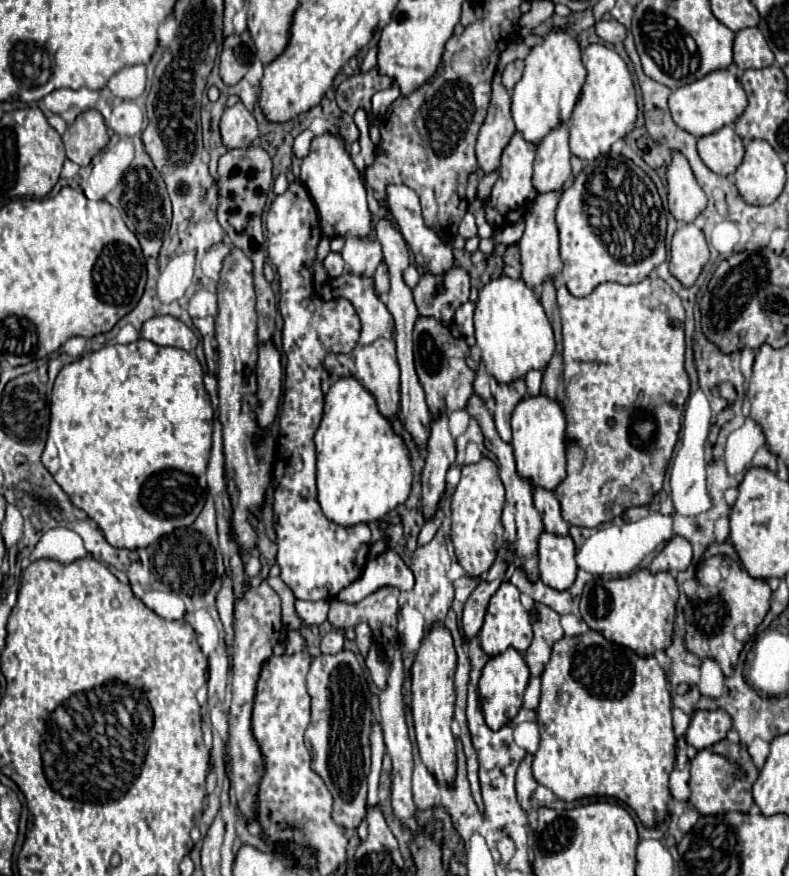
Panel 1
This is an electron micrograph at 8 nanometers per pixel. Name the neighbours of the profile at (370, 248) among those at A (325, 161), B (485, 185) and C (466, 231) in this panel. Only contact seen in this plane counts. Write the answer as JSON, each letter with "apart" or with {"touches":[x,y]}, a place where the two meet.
{"A":{"touches":[356,236]},"B":"apart","C":"apart"}

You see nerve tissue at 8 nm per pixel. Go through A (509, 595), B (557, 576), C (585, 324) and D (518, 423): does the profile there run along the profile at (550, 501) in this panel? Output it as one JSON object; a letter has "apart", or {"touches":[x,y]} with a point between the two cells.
{"A":"apart","B":{"touches":[555,532]},"C":{"touches":[560,509]},"D":{"touches":[543,487]}}

